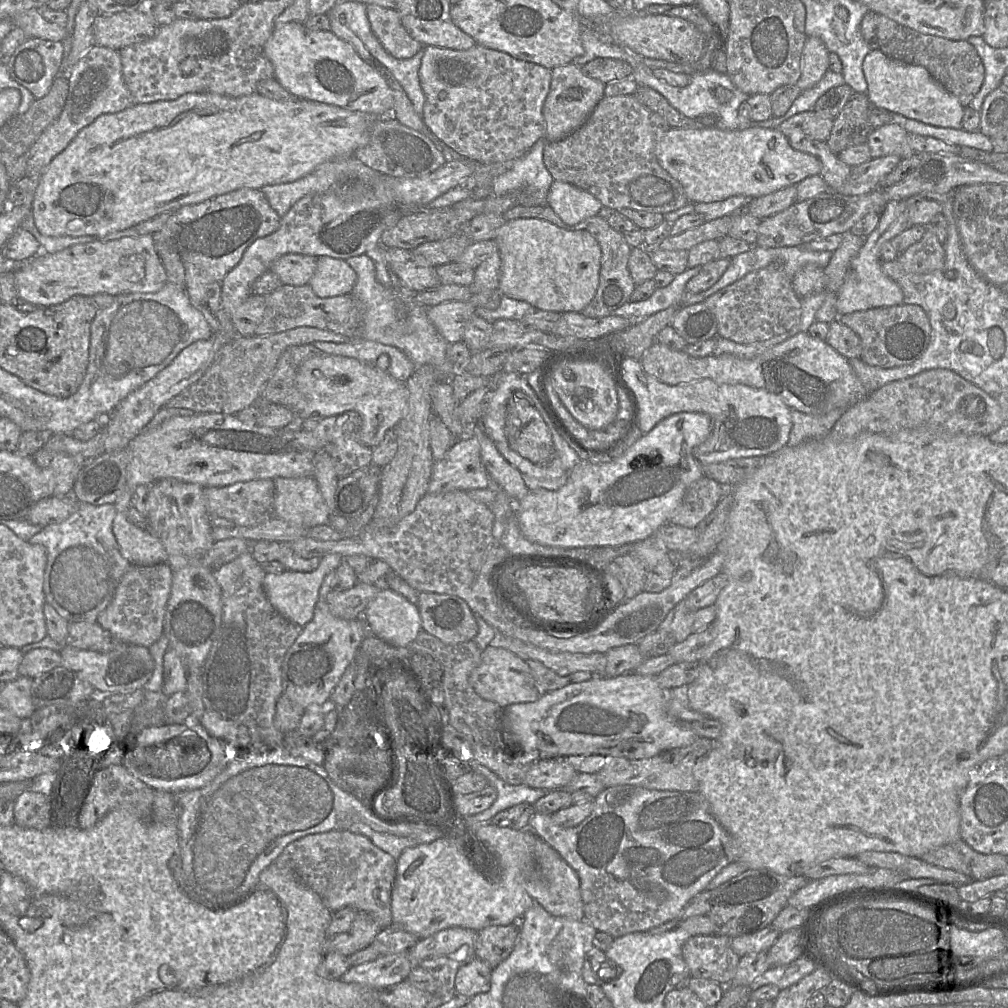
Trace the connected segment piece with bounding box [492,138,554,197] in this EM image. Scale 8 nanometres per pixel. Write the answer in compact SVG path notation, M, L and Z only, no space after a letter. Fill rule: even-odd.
M539 139L522 157L515 160L513 166L493 179L492 194L497 196L509 192L535 187L541 194L548 194L554 181L544 165L543 151L547 141Z

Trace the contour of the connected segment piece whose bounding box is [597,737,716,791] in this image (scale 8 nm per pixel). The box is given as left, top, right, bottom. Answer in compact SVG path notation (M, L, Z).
M702 737L692 744L675 748L673 751L664 751L650 758L613 757L597 772L597 775L604 787L634 785L654 790L697 791L699 784L694 775L694 767L700 758L714 748L715 744L715 739Z

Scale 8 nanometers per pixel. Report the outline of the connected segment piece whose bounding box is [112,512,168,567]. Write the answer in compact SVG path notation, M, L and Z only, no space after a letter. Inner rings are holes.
M117 512L112 525L119 551L131 565L154 566L167 563L168 553L149 531L131 524L125 512Z

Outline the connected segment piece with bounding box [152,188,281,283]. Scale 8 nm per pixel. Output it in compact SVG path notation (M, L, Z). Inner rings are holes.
M242 188L182 206L171 213L160 231L152 235L160 258L163 254L177 254L183 263L195 265L207 281L222 283L248 246L276 231L280 221L281 217L260 189Z

